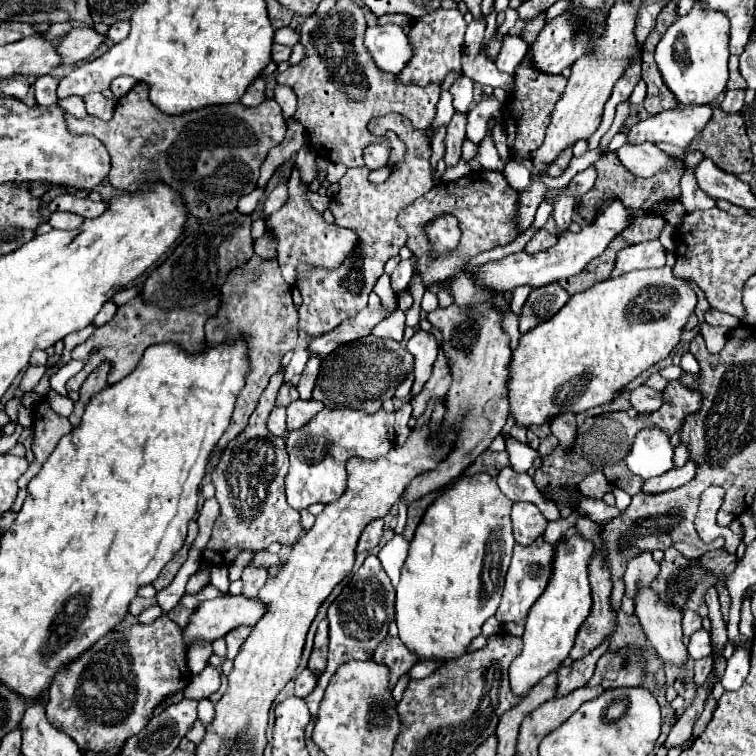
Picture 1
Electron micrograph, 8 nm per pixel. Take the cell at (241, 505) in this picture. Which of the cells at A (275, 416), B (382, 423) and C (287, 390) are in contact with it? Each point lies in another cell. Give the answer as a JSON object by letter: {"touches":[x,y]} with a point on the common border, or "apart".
{"A":{"touches":[266,423]},"B":{"touches":[285,493]},"C":{"touches":[277,393]}}

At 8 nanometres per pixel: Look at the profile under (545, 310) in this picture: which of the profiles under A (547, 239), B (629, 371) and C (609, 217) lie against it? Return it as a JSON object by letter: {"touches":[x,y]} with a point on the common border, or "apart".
{"A":"apart","B":{"touches":[549,318]},"C":{"touches":[545,285]}}

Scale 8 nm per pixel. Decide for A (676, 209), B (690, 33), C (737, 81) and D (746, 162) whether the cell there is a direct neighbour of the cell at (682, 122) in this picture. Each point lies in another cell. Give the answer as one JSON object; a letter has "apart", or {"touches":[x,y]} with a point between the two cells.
{"A":"apart","B":{"touches":[693,105]},"C":"apart","D":{"touches":[702,129]}}

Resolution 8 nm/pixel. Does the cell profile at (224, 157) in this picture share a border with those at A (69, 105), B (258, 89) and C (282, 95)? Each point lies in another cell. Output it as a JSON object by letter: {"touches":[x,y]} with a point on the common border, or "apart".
{"A":{"touches":[74,116]},"B":{"touches":[252,106]},"C":{"touches":[281,110]}}

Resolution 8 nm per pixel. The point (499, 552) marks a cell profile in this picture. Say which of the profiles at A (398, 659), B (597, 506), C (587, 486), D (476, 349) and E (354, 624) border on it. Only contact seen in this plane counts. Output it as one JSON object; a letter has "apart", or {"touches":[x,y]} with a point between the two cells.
{"A":{"touches":[407,648]},"B":"apart","C":"apart","D":{"touches":[450,483]},"E":{"touches":[394,603]}}

